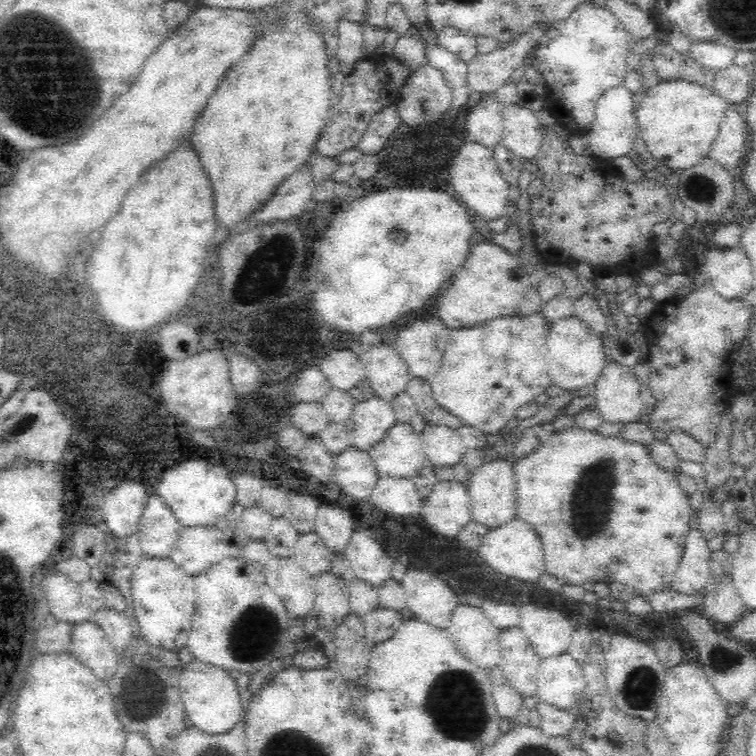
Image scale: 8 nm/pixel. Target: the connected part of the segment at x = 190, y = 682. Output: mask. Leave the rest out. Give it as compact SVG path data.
M193 661L184 666L179 675L179 687L180 703L192 728L209 736L222 736L238 726L242 717L235 676L224 673L220 668Z

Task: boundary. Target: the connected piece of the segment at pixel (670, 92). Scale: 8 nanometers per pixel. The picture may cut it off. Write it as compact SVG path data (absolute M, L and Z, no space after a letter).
M693 80L657 83L648 89L634 110L634 124L636 124L638 139L644 143L650 156L656 159L658 164L667 166L671 171L690 168L707 157L712 140L718 134L718 122L727 106L729 106L727 102L714 92L714 87L708 87L704 83Z

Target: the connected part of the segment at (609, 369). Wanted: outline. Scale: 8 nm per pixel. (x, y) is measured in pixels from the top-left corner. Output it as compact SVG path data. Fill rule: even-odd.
M608 361L605 368L590 388L597 398L599 413L613 424L637 420L640 412L640 391L633 367Z

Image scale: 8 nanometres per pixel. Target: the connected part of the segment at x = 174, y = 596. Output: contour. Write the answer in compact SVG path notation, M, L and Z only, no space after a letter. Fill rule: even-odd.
M144 558L136 564L130 576L132 590L132 614L138 628L142 630L142 638L148 646L154 646L162 652L178 653L187 646L187 638L192 628L194 616L194 582L190 576L178 568L170 558Z

